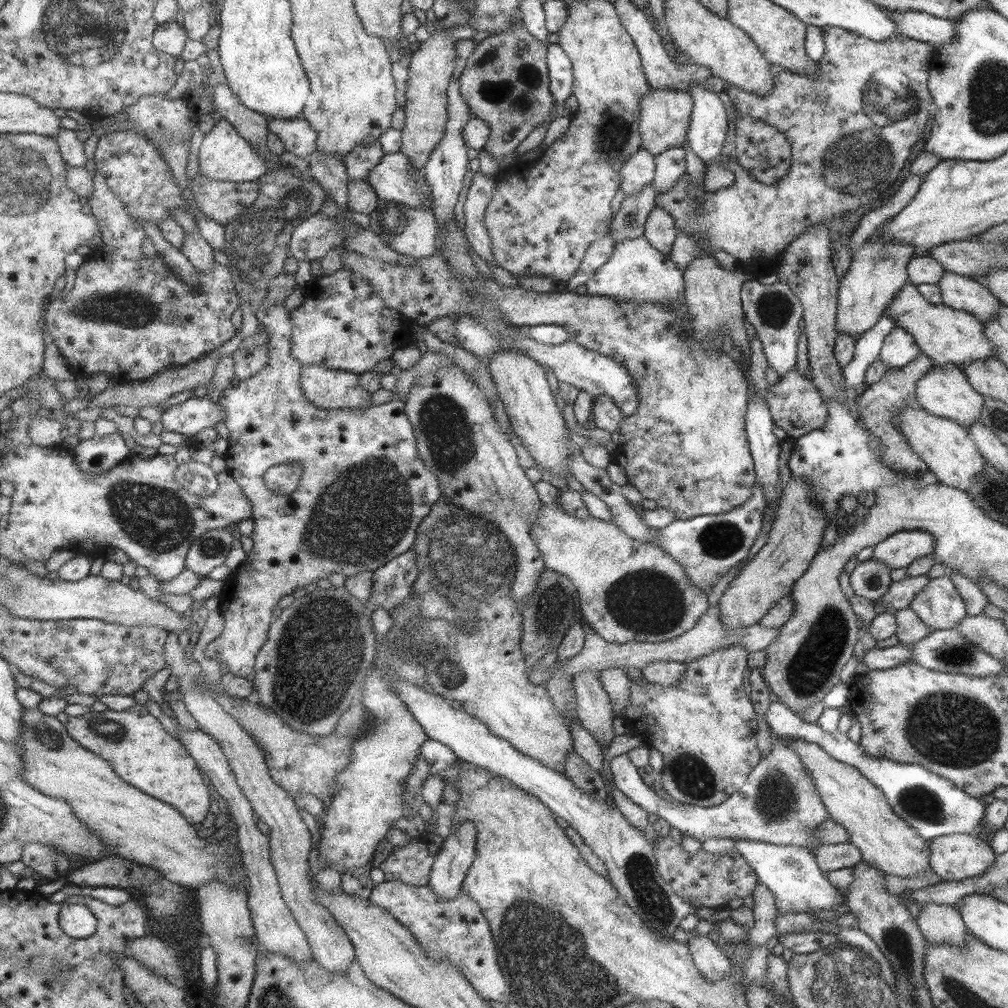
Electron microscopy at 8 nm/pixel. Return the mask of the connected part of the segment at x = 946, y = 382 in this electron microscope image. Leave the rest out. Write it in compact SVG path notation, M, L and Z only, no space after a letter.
M945 363L942 367L929 367L917 382L915 396L917 396L919 408L933 416L955 421L964 429L968 429L968 426L971 426L973 422L979 423L984 397L981 393L975 392L974 388L971 388L965 373L959 366Z

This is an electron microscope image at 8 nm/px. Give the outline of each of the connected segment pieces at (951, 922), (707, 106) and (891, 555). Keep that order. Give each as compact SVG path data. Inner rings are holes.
M923 904L915 919L927 943L948 944L962 947L967 929L957 910L943 904Z
M695 82L685 91L690 93L694 101L693 110L690 112L690 126L686 134L689 148L697 158L710 165L719 156L719 150L725 140L727 132L725 110L713 92L705 90Z
M903 529L881 540L874 547L872 559L890 570L909 567L919 557L932 555L934 536L923 529Z

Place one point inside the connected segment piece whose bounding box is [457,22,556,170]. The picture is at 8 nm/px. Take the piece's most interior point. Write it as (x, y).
(505, 81)

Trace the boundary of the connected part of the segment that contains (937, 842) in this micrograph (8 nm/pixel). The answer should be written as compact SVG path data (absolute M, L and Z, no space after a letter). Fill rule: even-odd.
M969 834L943 835L929 842L930 870L943 881L962 881L979 876L996 855L983 839Z

